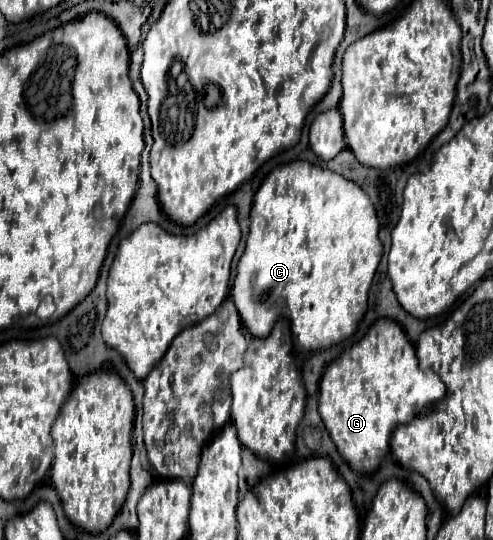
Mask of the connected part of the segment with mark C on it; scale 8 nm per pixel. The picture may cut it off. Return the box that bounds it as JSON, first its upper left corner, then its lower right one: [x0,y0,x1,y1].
[232,160,382,352]

